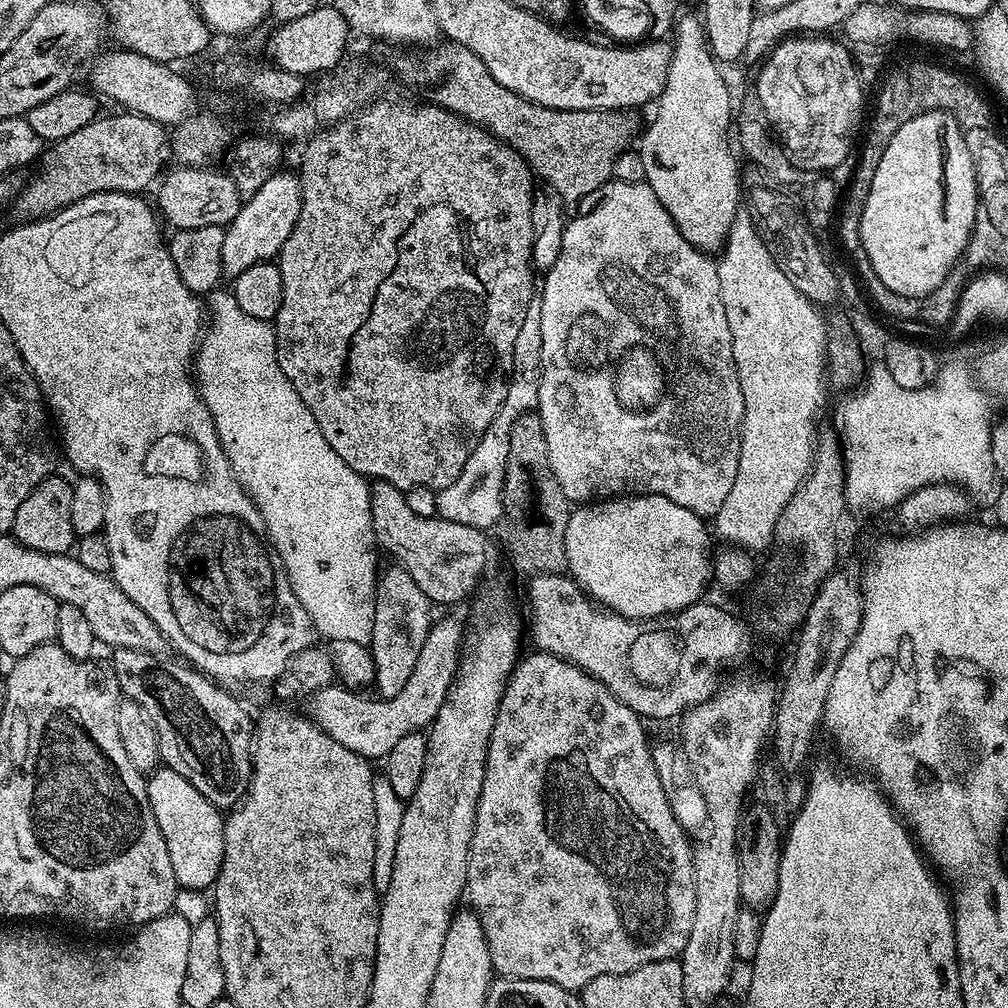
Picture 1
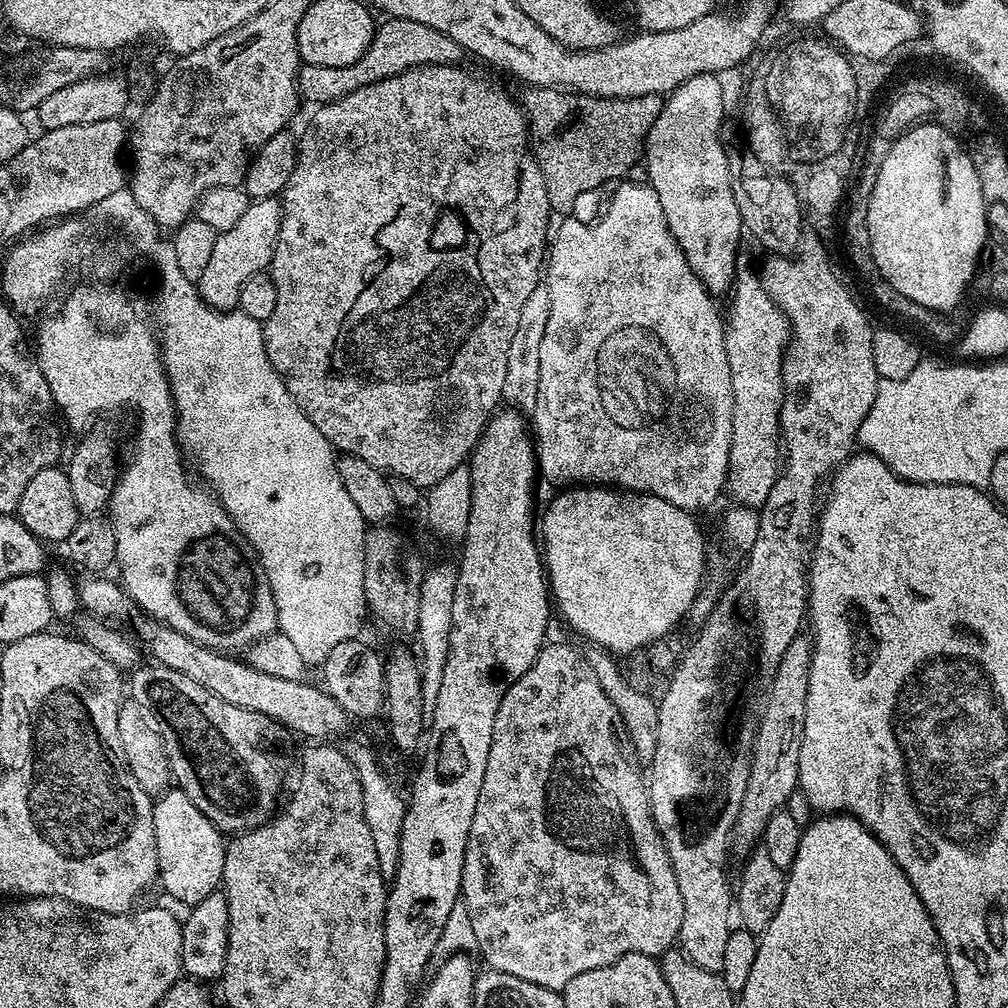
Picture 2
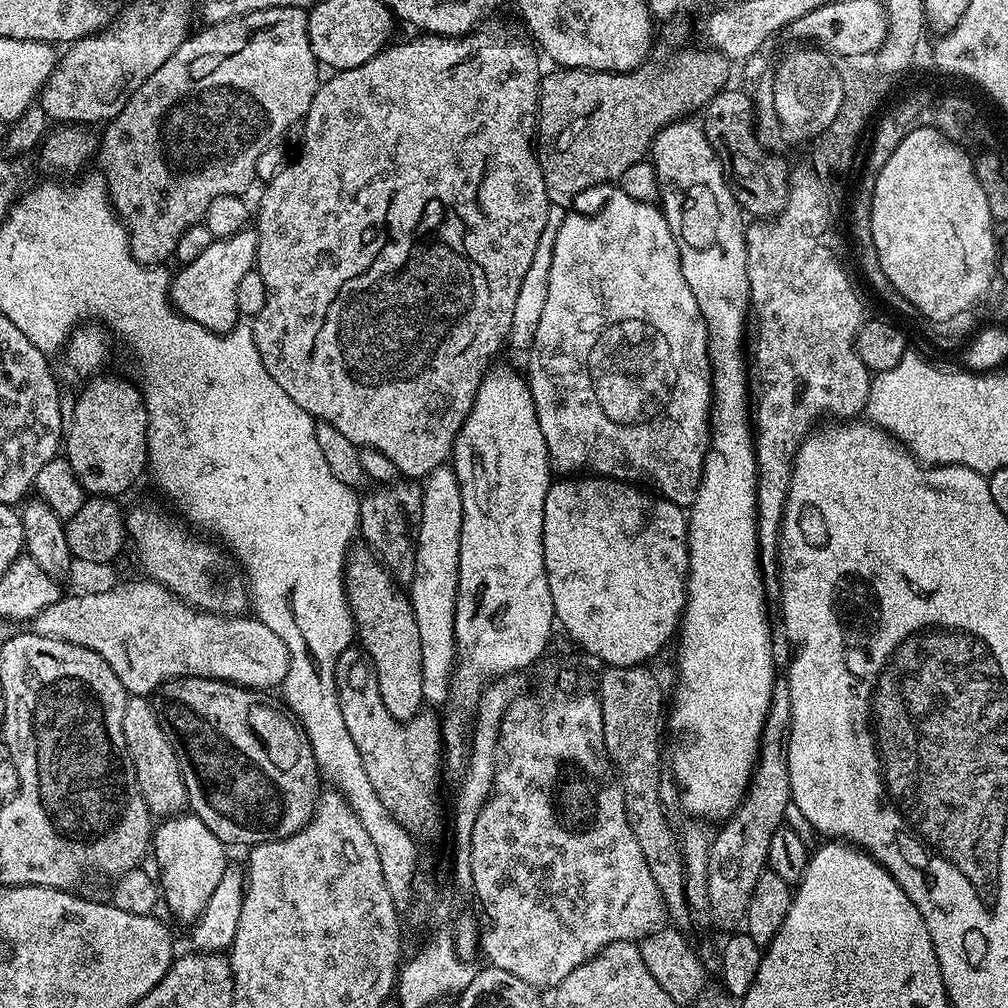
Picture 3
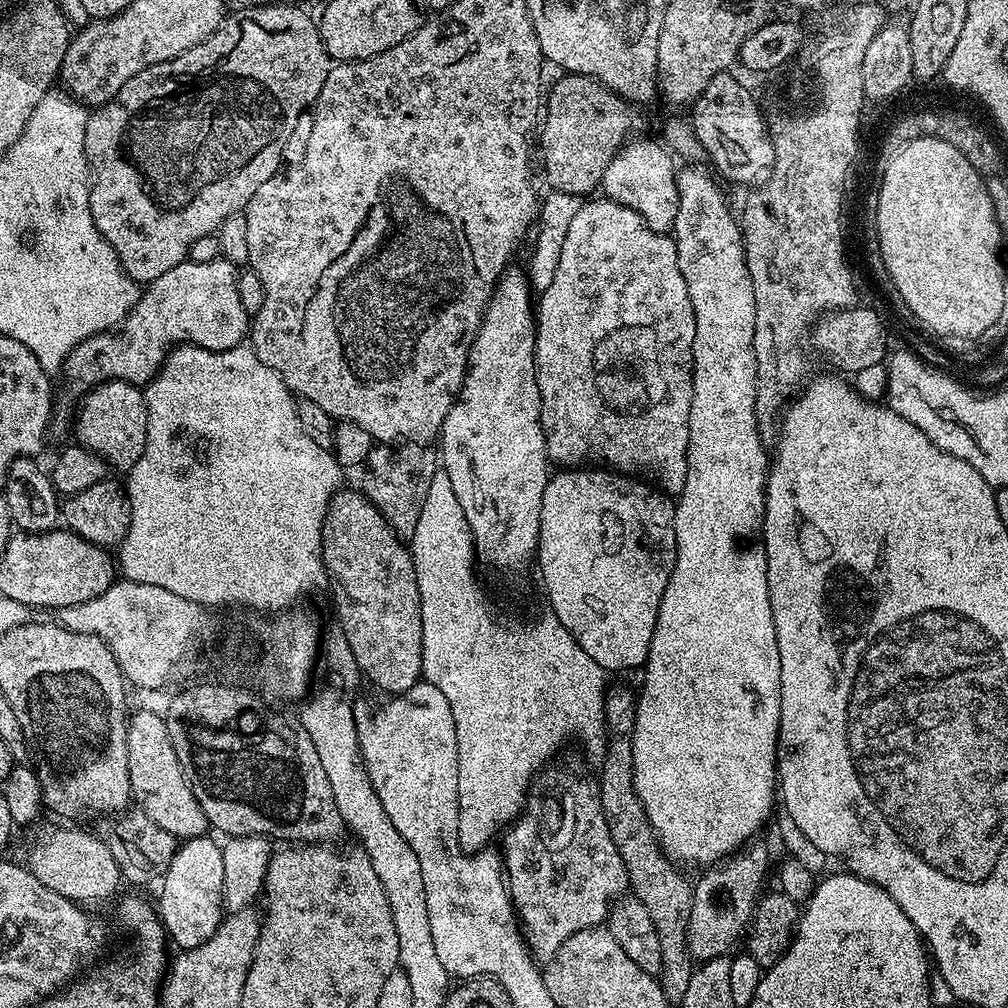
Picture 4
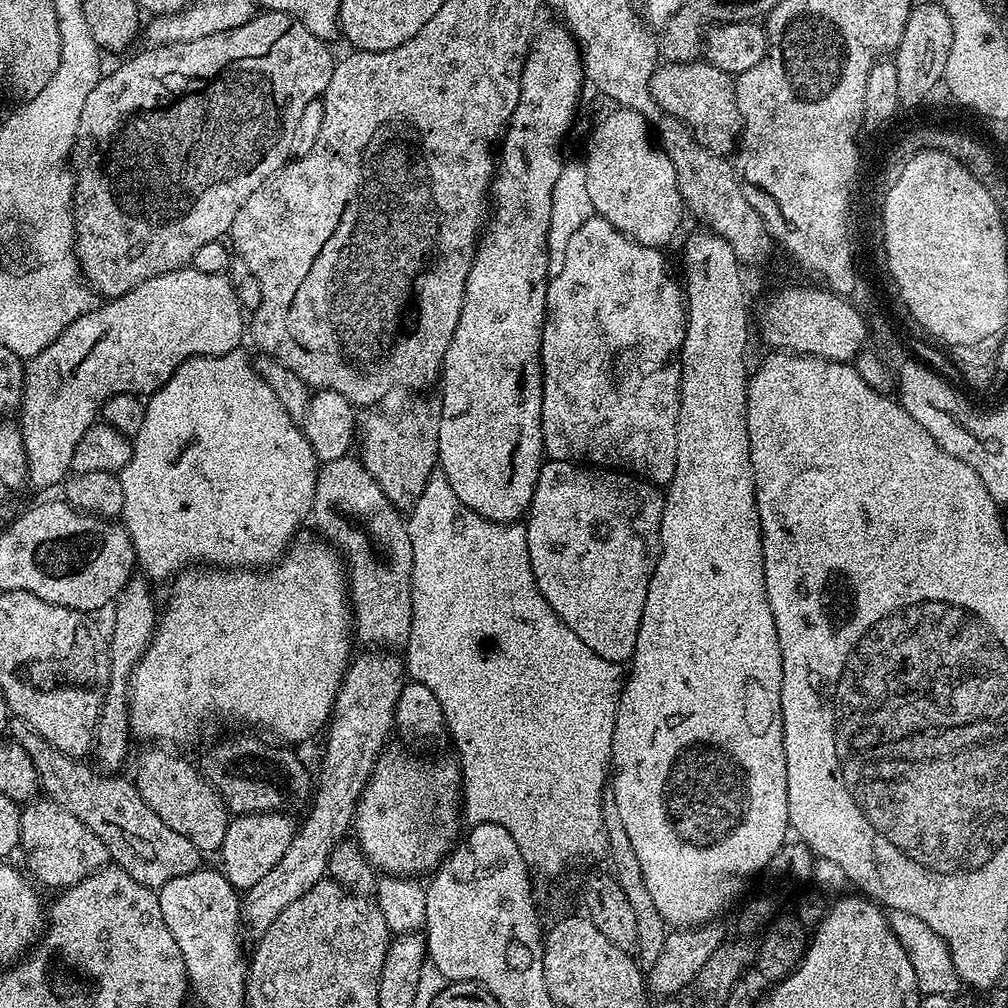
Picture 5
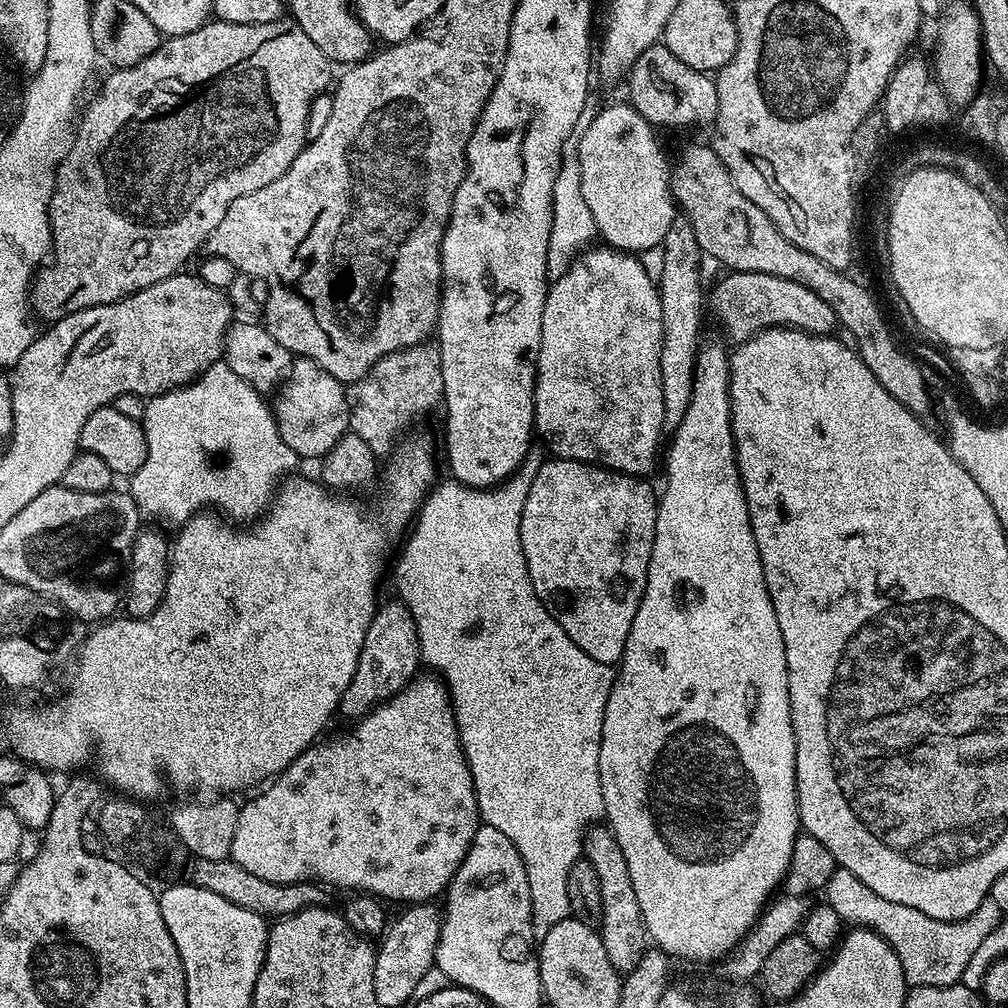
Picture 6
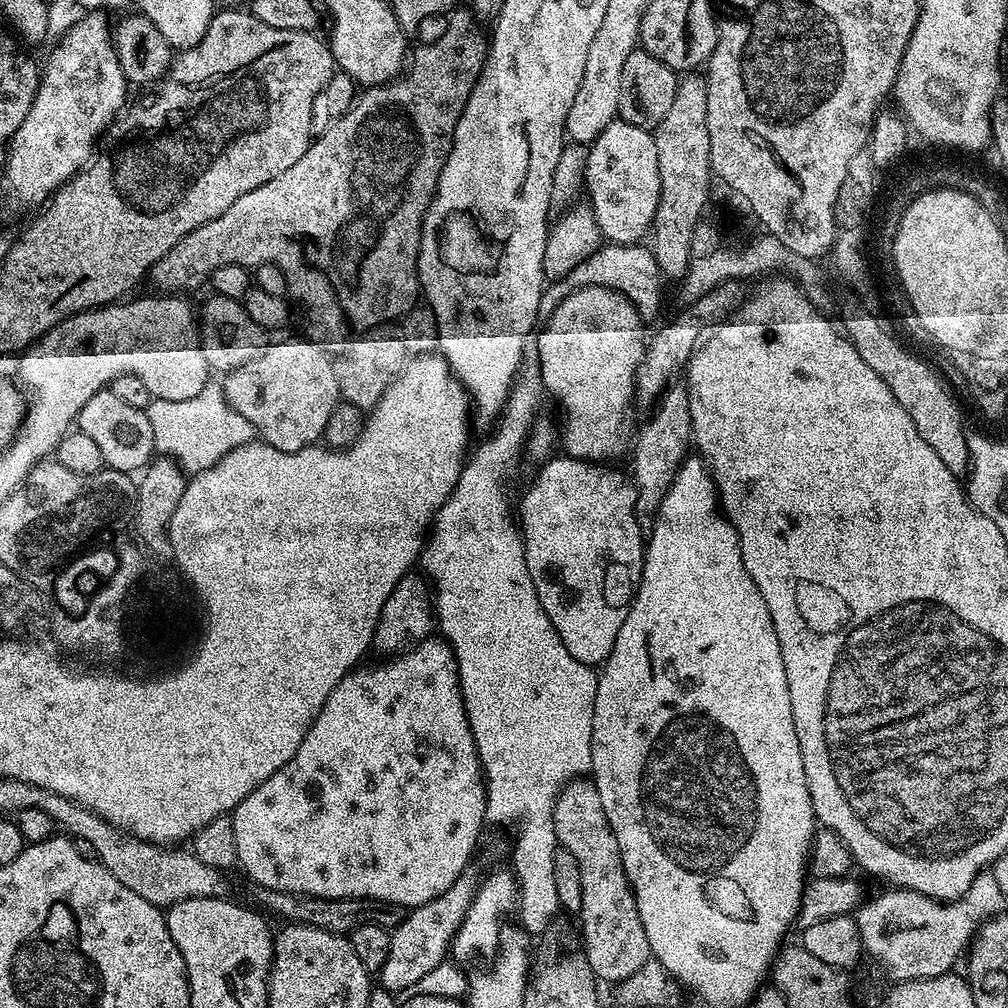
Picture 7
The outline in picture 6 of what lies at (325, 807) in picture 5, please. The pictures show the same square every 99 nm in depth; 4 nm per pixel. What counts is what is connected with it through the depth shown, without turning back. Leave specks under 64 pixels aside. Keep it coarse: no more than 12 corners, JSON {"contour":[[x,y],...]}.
{"contour":[[402,602],[381,603],[339,715],[365,716],[421,664]]}

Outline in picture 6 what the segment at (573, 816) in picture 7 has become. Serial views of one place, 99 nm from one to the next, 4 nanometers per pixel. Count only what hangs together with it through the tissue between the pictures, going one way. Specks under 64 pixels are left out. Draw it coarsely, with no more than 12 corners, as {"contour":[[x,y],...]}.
{"contour":[[587,829],[583,855],[598,874],[598,931],[617,972],[646,951],[644,915],[622,846]]}

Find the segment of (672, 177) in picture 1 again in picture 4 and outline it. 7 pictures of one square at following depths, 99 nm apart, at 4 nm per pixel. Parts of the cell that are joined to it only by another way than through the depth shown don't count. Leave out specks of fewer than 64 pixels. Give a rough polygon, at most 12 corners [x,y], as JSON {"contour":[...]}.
{"contour":[[700,166],[676,561],[633,789],[711,866],[778,804],[754,286]]}

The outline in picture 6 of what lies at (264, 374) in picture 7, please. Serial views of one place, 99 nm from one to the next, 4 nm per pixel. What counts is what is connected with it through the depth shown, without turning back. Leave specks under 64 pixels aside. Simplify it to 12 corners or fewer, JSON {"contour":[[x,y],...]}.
{"contour":[[293,359],[275,393],[282,442],[322,458],[348,427],[348,393]]}

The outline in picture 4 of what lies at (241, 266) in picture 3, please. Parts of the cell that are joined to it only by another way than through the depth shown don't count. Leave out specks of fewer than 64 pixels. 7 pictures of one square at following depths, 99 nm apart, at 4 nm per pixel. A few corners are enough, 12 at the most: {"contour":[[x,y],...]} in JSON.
{"contour":[[187,259],[63,375],[144,386],[181,344],[241,347],[237,265]]}

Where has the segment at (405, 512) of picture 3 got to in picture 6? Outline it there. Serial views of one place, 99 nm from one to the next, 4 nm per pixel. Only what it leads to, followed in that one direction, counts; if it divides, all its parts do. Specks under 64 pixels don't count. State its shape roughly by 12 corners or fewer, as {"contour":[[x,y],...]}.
{"contour":[[439,343],[391,352],[347,389],[377,458],[444,399]]}

